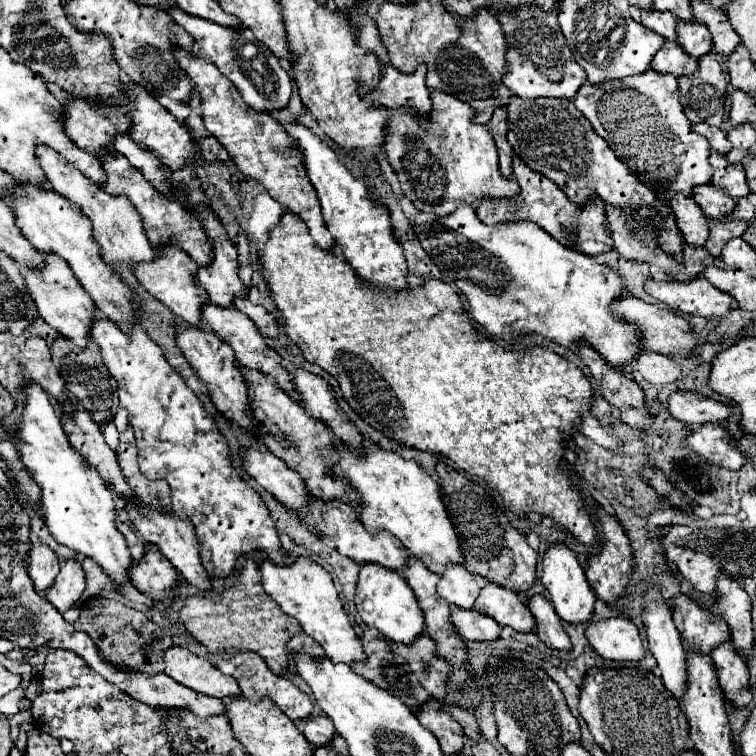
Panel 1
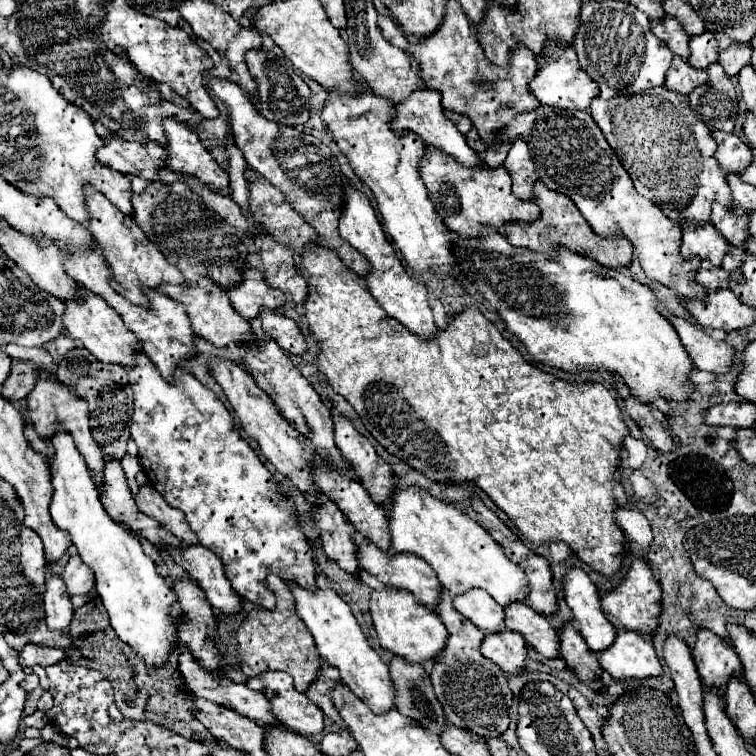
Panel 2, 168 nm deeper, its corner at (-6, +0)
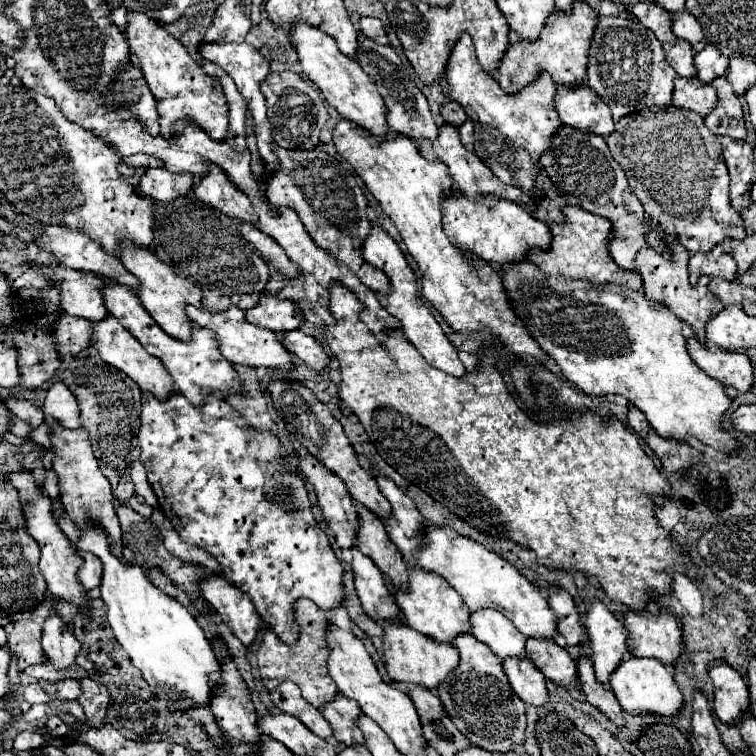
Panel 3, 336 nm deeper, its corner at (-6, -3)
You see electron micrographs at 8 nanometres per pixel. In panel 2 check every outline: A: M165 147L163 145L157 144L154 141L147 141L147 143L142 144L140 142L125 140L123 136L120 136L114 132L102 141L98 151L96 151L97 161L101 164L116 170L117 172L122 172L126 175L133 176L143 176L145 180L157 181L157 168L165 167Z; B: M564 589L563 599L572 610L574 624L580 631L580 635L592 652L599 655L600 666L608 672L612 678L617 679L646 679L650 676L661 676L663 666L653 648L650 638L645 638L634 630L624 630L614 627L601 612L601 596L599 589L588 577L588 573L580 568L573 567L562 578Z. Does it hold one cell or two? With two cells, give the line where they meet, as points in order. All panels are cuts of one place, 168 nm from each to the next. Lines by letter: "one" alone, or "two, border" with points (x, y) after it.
A: one
B: two, border (618, 628), (611, 642), (598, 654)

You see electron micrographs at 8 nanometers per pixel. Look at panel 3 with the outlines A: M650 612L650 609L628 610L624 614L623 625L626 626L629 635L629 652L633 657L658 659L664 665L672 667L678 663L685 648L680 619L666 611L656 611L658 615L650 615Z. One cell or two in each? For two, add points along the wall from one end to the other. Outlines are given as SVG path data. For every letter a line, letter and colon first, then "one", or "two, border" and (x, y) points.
A: one

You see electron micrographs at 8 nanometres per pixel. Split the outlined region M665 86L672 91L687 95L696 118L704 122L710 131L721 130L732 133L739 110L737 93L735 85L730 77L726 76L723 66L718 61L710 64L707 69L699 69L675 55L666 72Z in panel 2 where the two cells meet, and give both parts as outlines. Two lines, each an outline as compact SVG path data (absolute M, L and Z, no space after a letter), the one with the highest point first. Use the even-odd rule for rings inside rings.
M675 55L666 72L665 86L672 91L689 95L696 85L705 84L707 80L707 69L694 68L687 60Z
M718 61L707 67L707 73L706 83L696 85L687 95L692 111L710 131L732 133L739 110L735 85Z

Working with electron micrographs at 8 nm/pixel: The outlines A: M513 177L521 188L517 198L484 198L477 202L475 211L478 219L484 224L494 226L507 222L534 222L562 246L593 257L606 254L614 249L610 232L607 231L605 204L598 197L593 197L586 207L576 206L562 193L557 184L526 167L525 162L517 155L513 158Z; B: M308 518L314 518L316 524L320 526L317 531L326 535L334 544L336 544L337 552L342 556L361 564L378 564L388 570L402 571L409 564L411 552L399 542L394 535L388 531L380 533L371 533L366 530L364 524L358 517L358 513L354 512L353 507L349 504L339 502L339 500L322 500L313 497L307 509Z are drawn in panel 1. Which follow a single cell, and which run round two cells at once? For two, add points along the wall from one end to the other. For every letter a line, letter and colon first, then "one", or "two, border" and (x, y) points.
A: one
B: one

